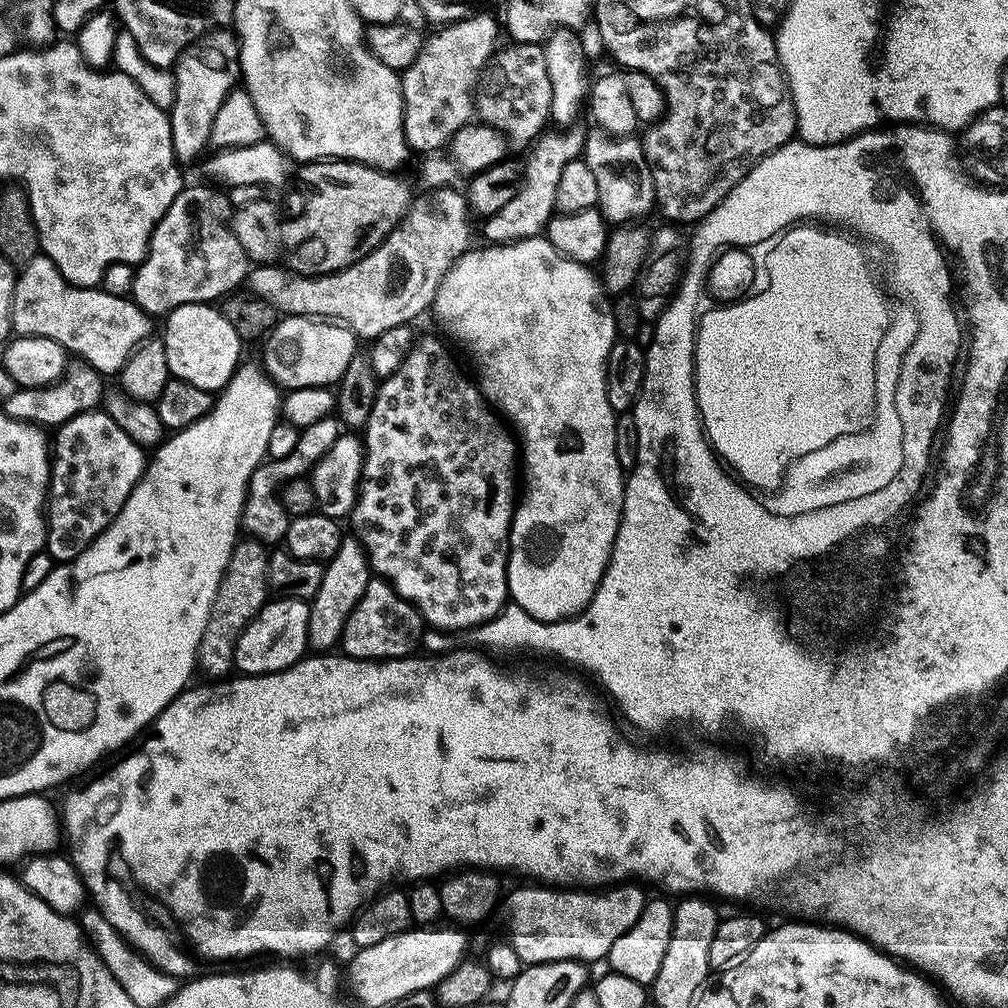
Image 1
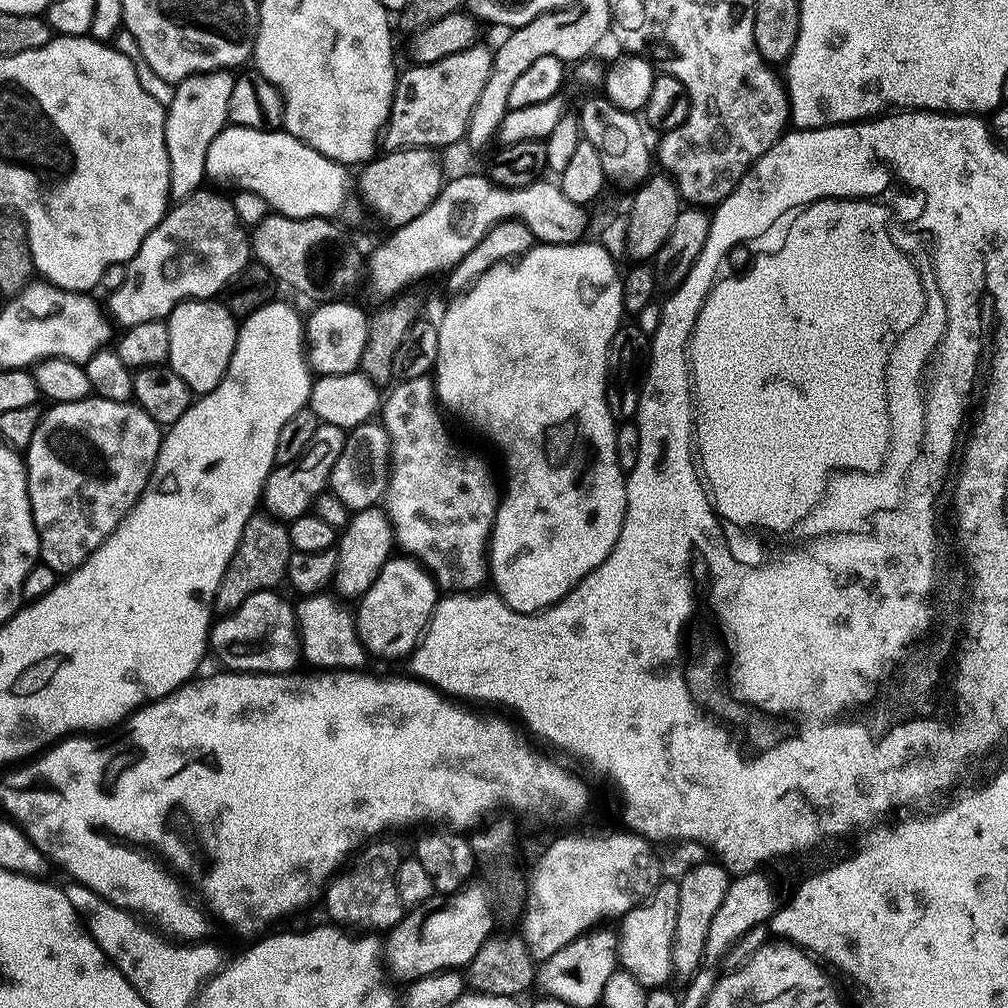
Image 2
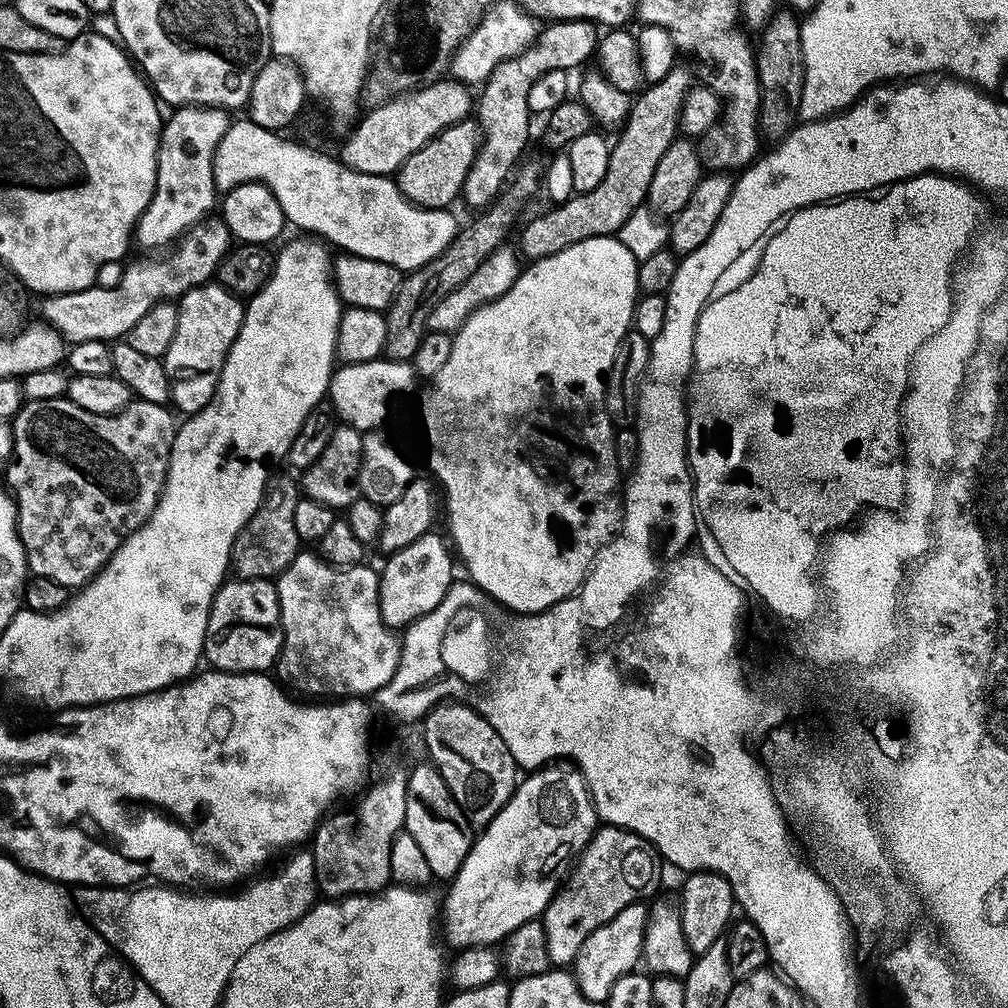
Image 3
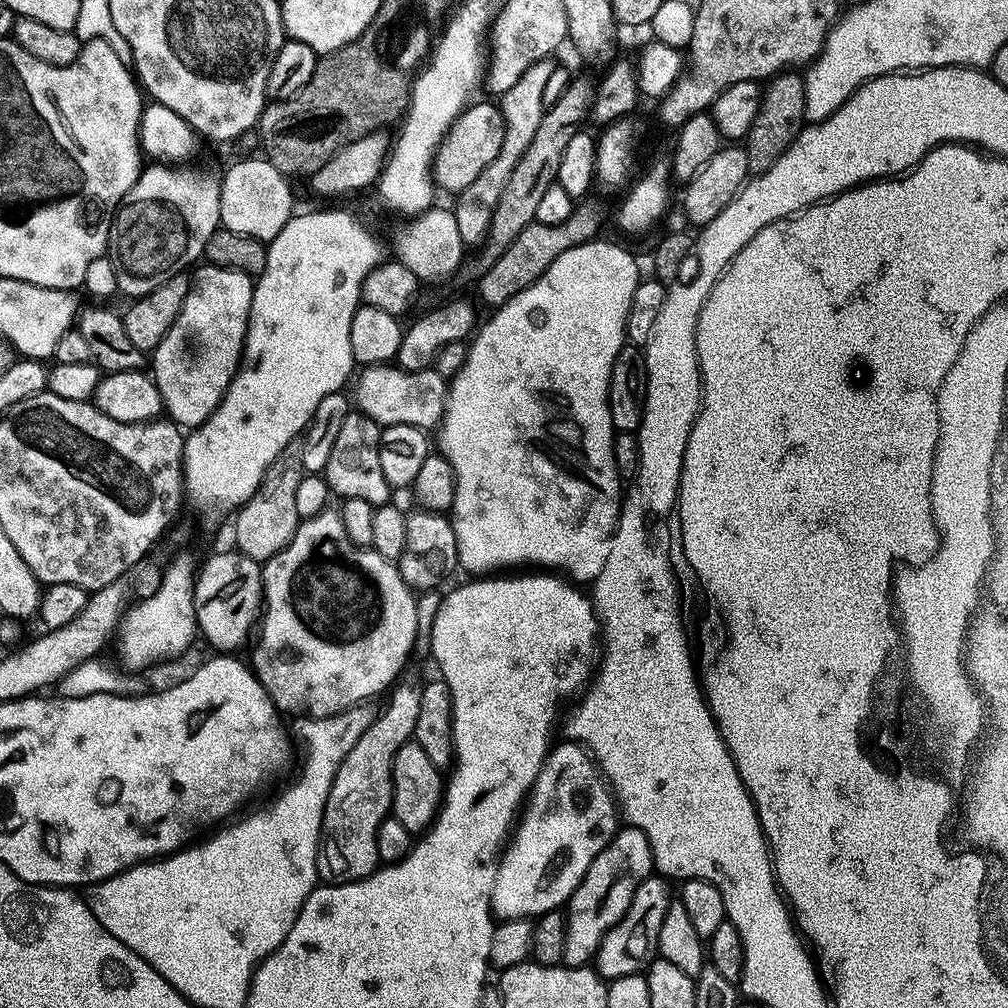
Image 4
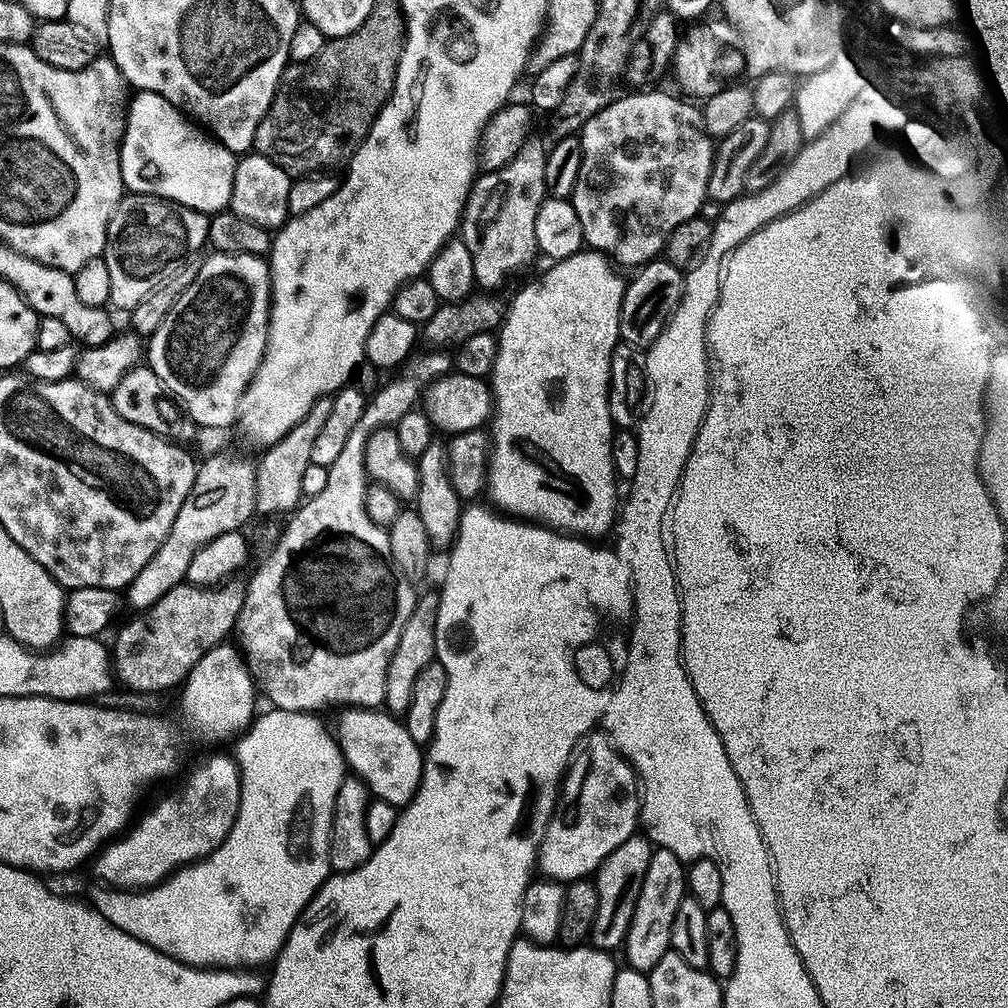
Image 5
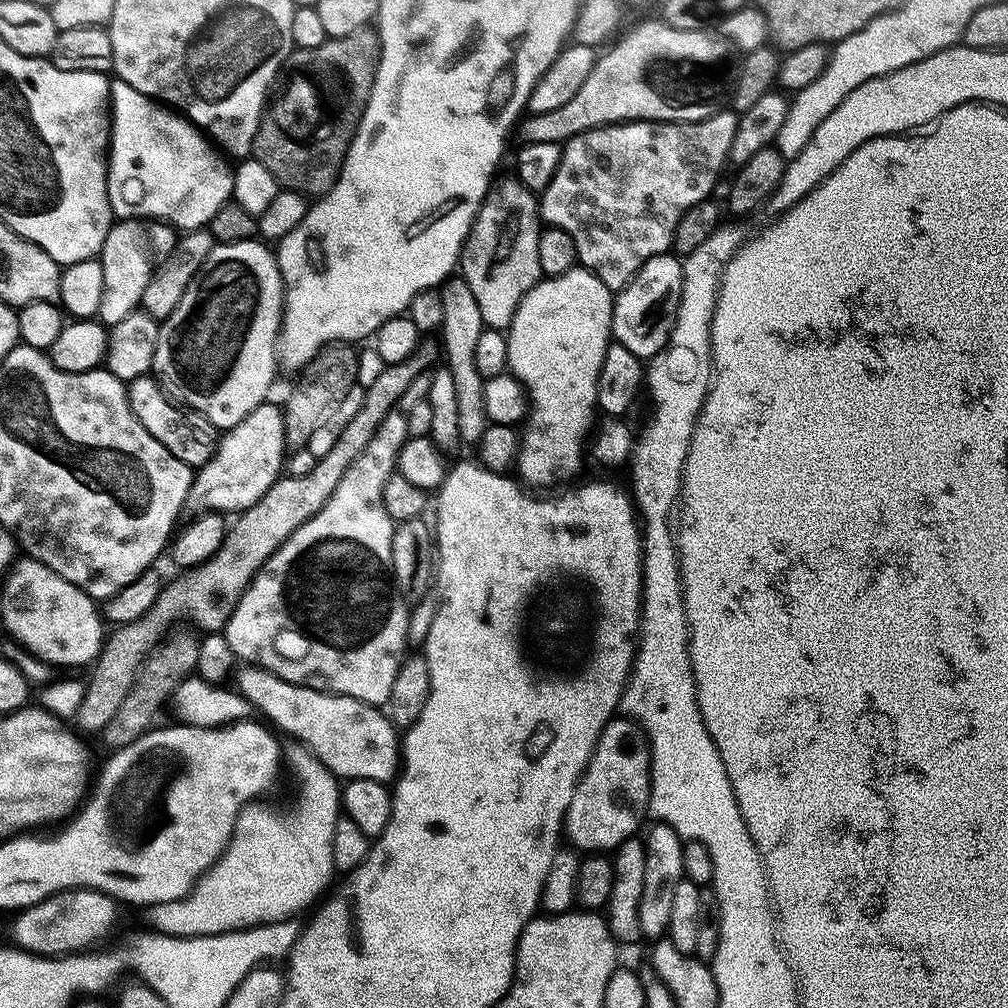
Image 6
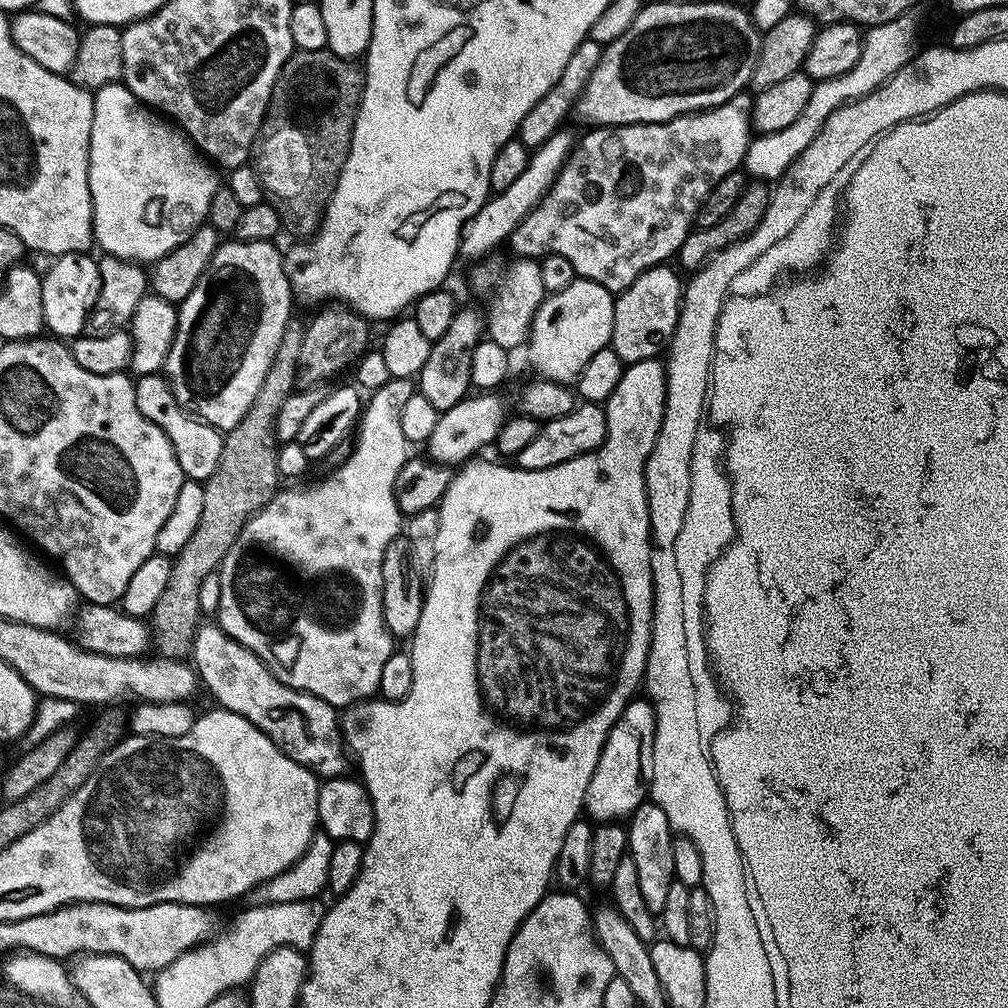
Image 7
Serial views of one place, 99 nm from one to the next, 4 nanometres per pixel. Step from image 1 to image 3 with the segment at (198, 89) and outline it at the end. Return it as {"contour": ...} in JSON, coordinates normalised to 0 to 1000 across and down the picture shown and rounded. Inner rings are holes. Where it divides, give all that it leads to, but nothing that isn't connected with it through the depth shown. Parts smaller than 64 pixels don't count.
{"contour":[[[181,107],[170,112],[171,120],[162,124],[159,132],[157,181],[155,191],[141,216],[135,222],[133,235],[143,246],[163,246],[174,243],[216,206],[213,183],[213,155],[217,143],[228,126],[227,112],[220,107]]]}

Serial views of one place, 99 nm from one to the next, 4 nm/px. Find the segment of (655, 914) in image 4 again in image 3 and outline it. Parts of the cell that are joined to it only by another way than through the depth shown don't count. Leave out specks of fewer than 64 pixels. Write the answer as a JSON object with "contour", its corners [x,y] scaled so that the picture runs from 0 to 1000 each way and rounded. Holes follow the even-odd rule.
{"contour":[[[642,896],[626,897],[613,911],[609,911],[601,919],[589,923],[574,938],[569,951],[569,967],[577,986],[585,994],[602,997],[609,978],[618,968],[632,963],[639,950],[639,936],[643,926],[643,907],[645,901]]]}

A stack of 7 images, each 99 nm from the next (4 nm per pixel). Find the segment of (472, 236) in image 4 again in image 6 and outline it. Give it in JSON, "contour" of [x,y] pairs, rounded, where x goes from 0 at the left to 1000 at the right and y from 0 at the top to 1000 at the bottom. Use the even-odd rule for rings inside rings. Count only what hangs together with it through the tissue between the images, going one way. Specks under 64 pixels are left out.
{"contour":[[[515,178],[498,179],[480,197],[458,251],[458,275],[478,308],[481,326],[494,329],[508,324],[514,304],[540,274],[538,260],[534,260],[538,219],[533,191]]]}

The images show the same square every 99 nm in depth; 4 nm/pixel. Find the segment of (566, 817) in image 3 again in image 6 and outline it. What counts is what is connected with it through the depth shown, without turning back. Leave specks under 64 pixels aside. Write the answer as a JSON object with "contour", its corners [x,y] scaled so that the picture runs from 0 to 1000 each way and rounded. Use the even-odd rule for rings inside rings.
{"contour":[[[608,712],[607,715],[601,720],[601,724],[597,724],[597,732],[593,736],[593,740],[587,749],[587,755],[583,757],[583,765],[580,766],[578,772],[575,774],[574,780],[571,782],[569,792],[563,801],[563,810],[560,813],[560,825],[567,832],[566,840],[574,843],[579,847],[603,847],[608,843],[615,841],[622,833],[628,832],[632,828],[631,825],[635,821],[635,816],[639,813],[639,809],[642,811],[645,806],[645,799],[647,796],[647,743],[643,736],[643,731],[639,728],[639,723],[634,718],[622,712]]]}

